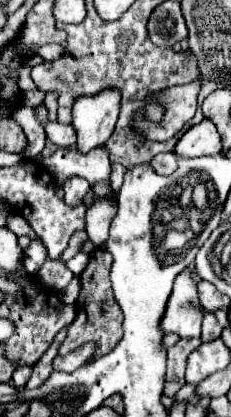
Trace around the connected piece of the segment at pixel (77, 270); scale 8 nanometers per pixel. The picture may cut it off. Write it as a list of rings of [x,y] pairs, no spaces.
[[[76,254],[74,258],[70,258],[70,260],[66,262],[66,266],[68,266],[74,274],[82,274],[82,270],[84,270],[86,264],[88,264],[88,256],[86,256],[86,254]]]

